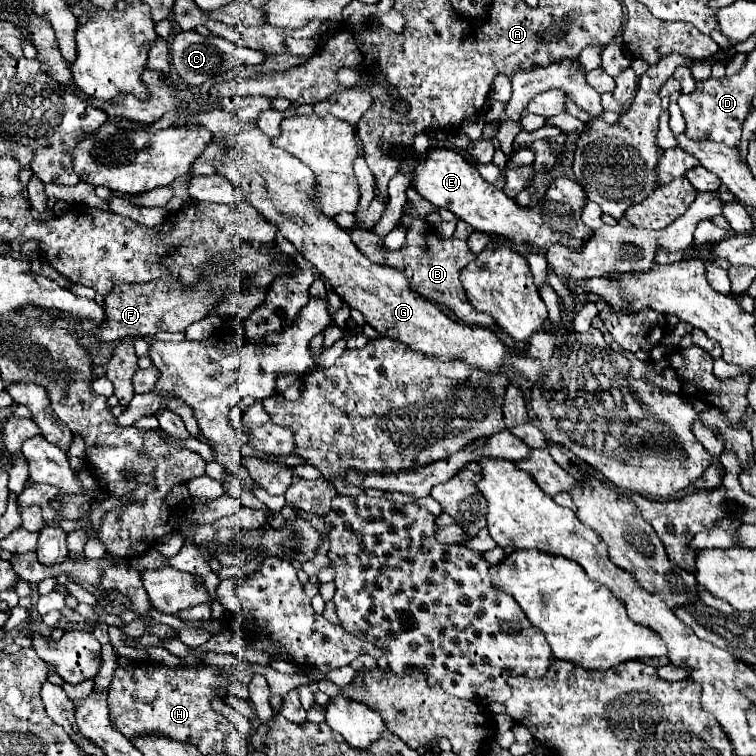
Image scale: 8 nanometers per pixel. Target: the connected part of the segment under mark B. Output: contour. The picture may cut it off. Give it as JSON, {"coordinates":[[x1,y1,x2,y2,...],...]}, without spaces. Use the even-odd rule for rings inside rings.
{"coordinates":[[402,215,400,223,406,225,408,239,406,239,404,247,398,249,398,251,386,251,380,237,376,237,372,231,362,231,362,229,352,233,354,243,372,261,382,263,382,265,392,265,398,271,402,271,413,290,426,299,450,309,462,323,470,323,470,325,478,325,478,327,492,327,494,319,490,319,490,315,478,315,478,311,474,311,474,307,470,307,470,303,466,299,466,293,462,291,462,285,460,285,460,279,458,279,460,269,476,259,476,255,468,249,466,241,460,241,460,239,454,239,454,237,442,241,442,239,436,237,436,233,430,229,430,225,424,219,418,219,418,217]]}

